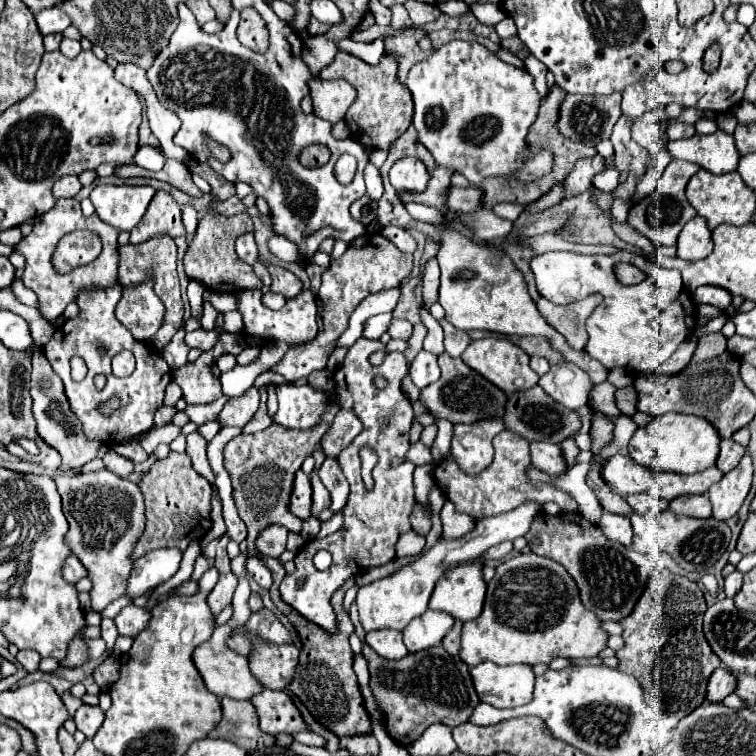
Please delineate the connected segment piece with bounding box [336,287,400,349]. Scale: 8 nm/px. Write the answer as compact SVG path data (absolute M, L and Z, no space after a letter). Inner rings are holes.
M394 287L392 291L378 291L376 295L366 297L356 307L356 311L352 313L348 329L340 335L340 339L336 339L336 347L346 347L348 349L356 339L360 339L366 319L370 319L374 315L380 315L380 313L392 311L398 303L398 297L400 297L400 287Z

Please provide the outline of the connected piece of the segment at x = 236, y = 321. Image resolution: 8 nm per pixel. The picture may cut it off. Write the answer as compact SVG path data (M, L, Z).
M238 311L224 313L224 329L228 333L242 333L242 319L240 319Z

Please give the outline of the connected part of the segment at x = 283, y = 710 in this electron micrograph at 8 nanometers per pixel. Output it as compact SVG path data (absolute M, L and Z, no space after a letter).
M264 689L262 693L252 695L250 703L256 707L260 729L264 733L276 735L276 733L294 733L308 729L300 717L300 711L284 691Z

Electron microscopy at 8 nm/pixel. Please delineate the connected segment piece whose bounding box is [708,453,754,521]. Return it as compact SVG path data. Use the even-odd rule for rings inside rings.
M746 453L736 469L728 471L718 483L714 483L710 487L708 497L712 501L714 519L726 521L738 513L738 509L742 507L742 503L750 491L752 471L754 471L752 457L750 457L750 453Z

